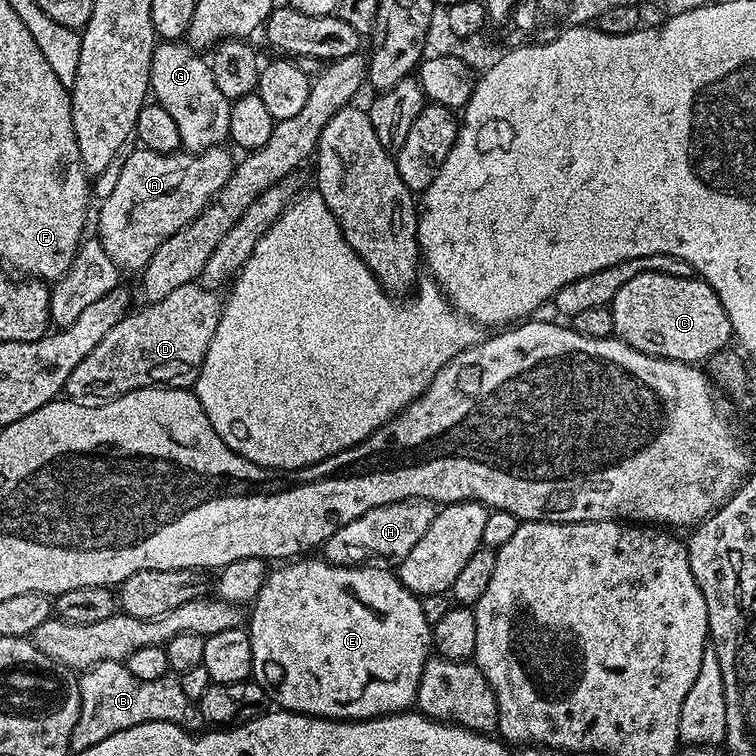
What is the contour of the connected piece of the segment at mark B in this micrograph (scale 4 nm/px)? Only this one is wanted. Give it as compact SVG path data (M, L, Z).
M107 660L81 671L78 679L80 709L74 734L70 734L70 749L73 753L90 750L90 746L102 742L102 738L110 738L110 734L118 734L130 726L142 726L146 722L170 722L189 730L201 727L197 701L186 698L179 679L171 675L146 682L142 678L134 678L134 674L130 674L121 661Z

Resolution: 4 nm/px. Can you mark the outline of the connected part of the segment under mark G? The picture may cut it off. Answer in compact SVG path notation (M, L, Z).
M184 42L157 43L152 55L151 95L178 125L180 143L187 151L219 148L229 139L231 103L214 82L212 65L199 51Z

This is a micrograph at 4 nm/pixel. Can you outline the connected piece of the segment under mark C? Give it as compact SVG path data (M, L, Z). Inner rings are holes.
M643 272L638 278L630 278L614 294L610 307L615 339L642 354L699 365L711 361L717 352L725 351L733 339L730 318L722 302L718 302L718 294L695 275L670 278L670 274Z

